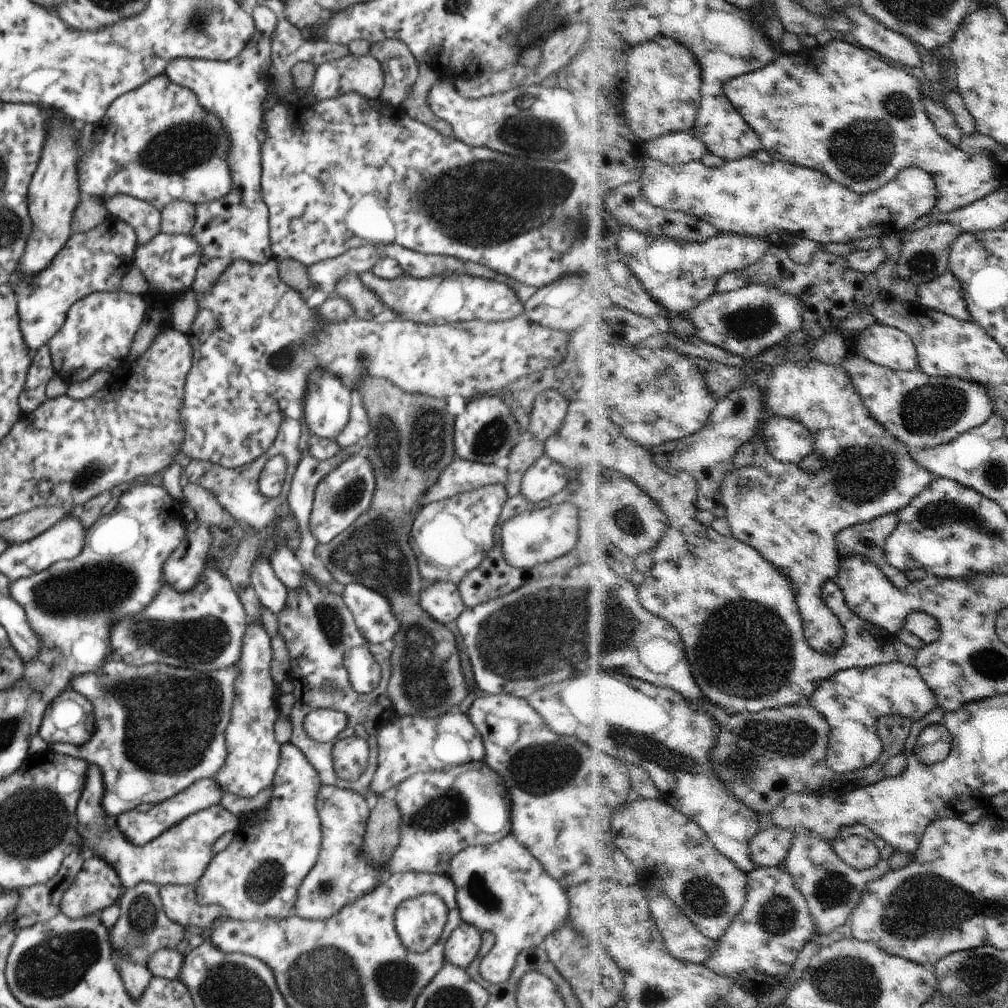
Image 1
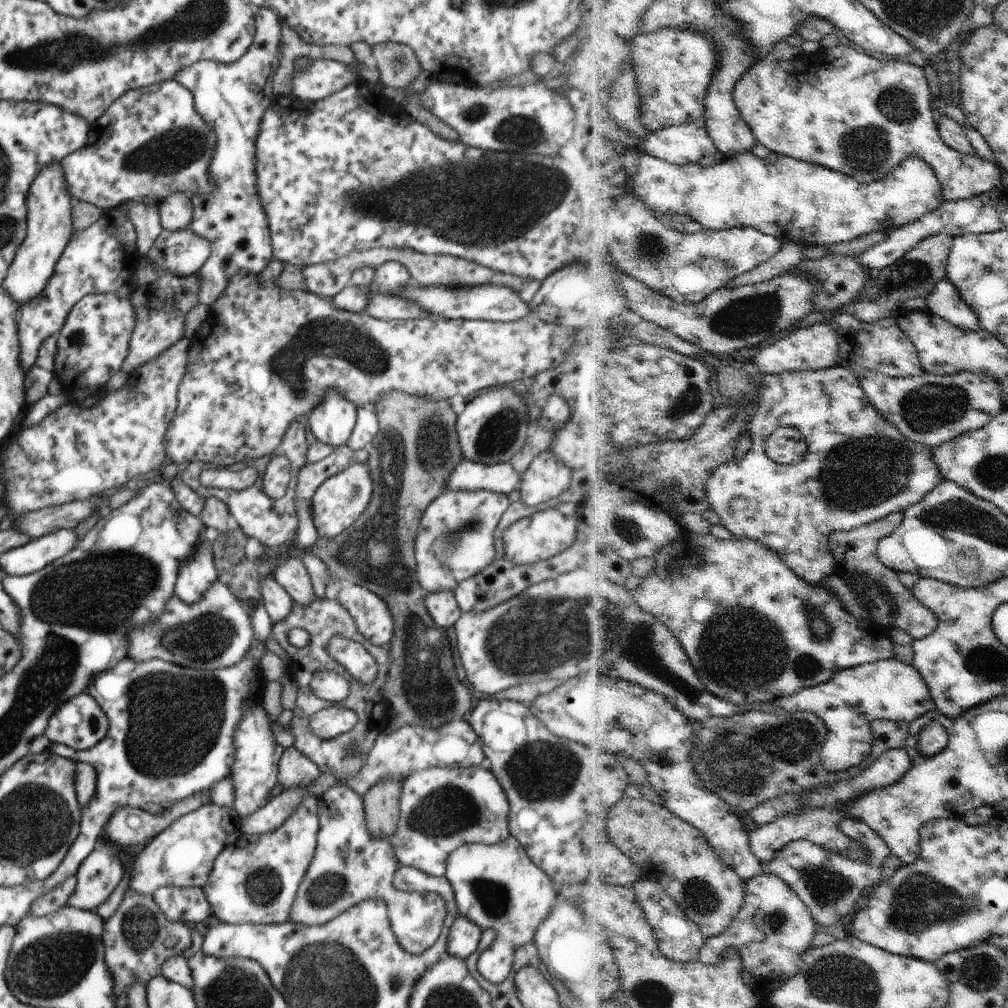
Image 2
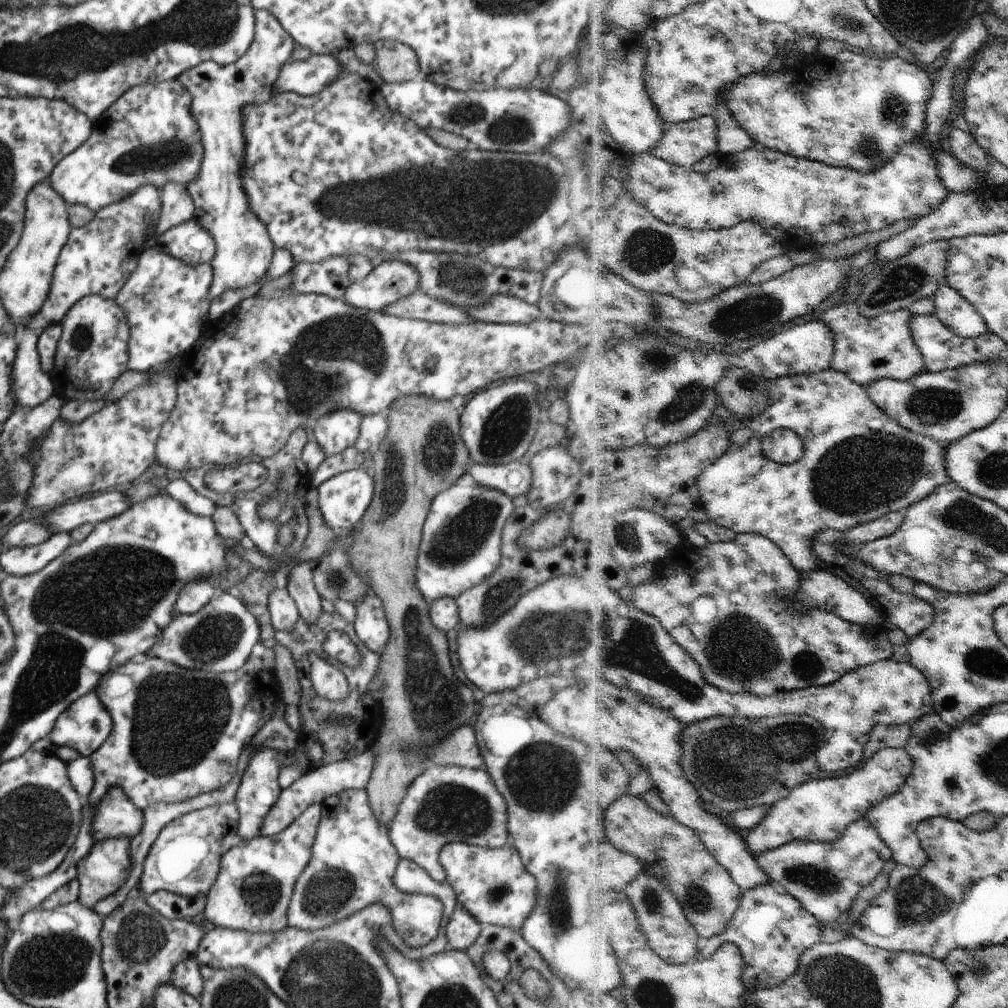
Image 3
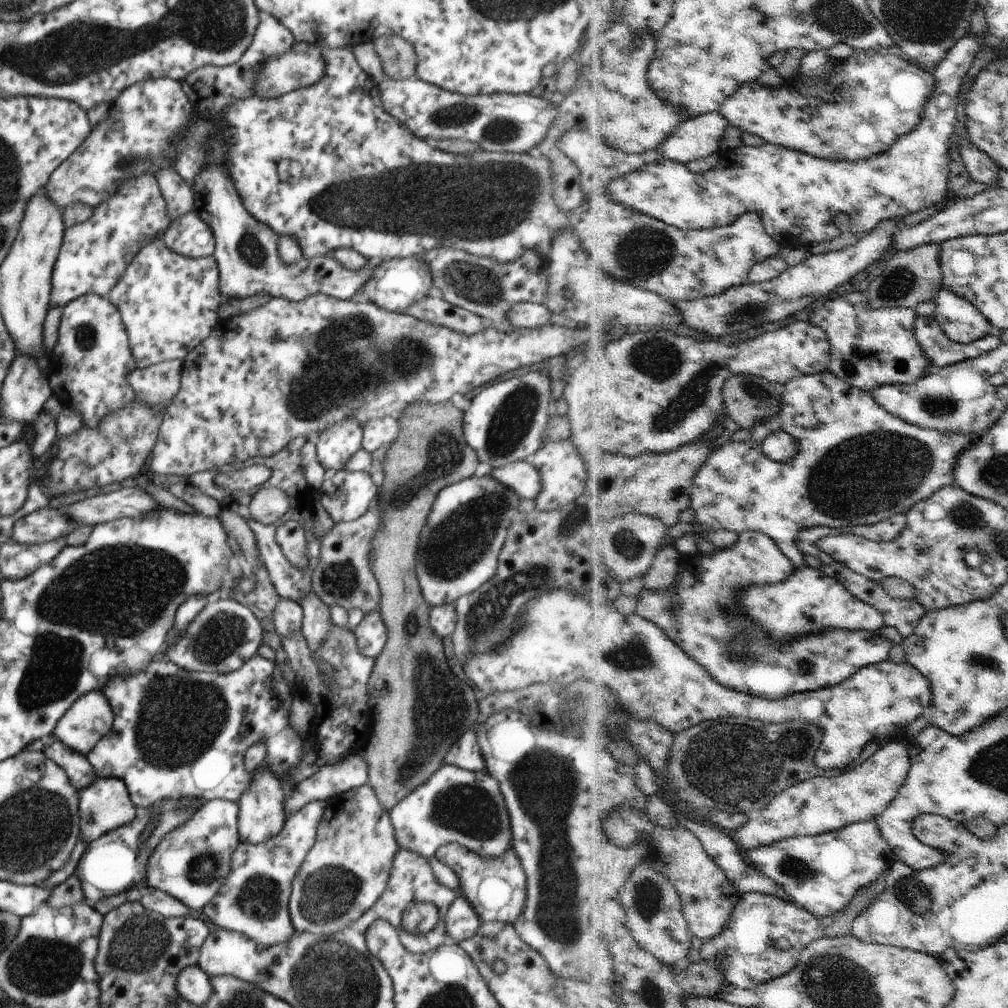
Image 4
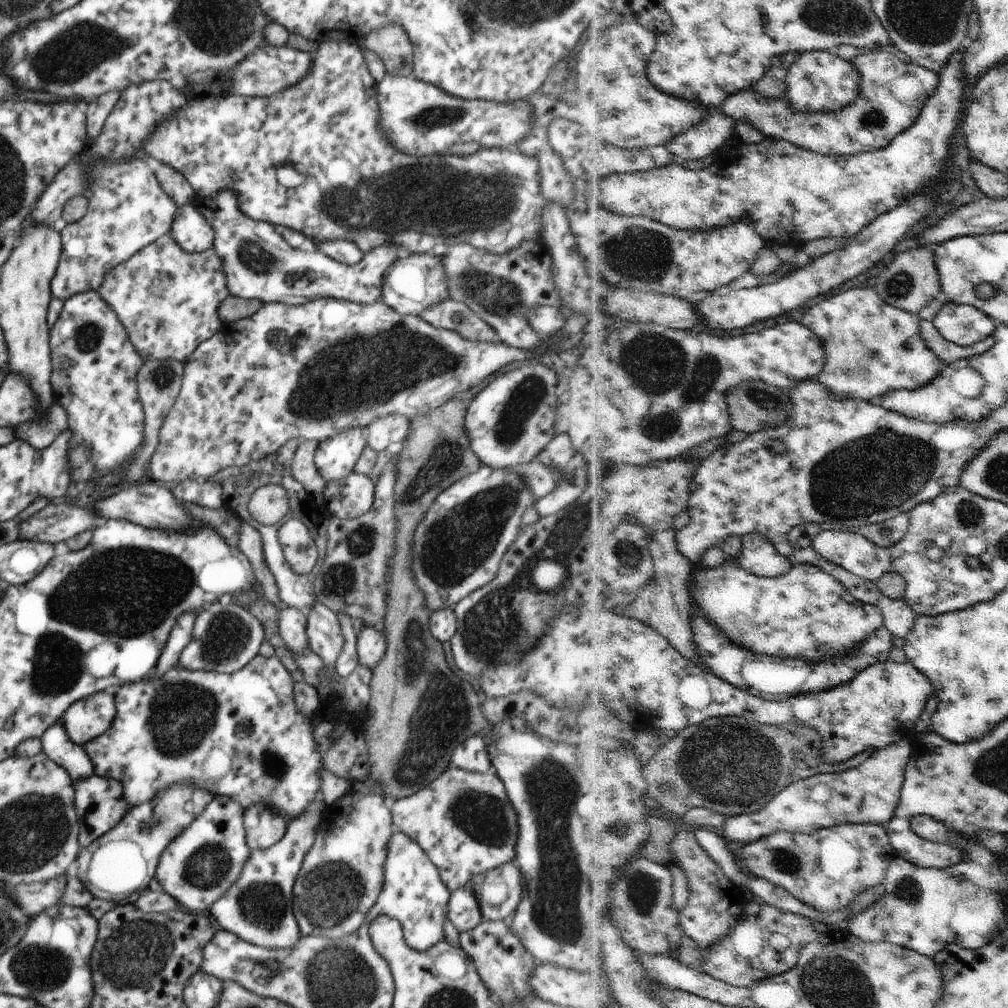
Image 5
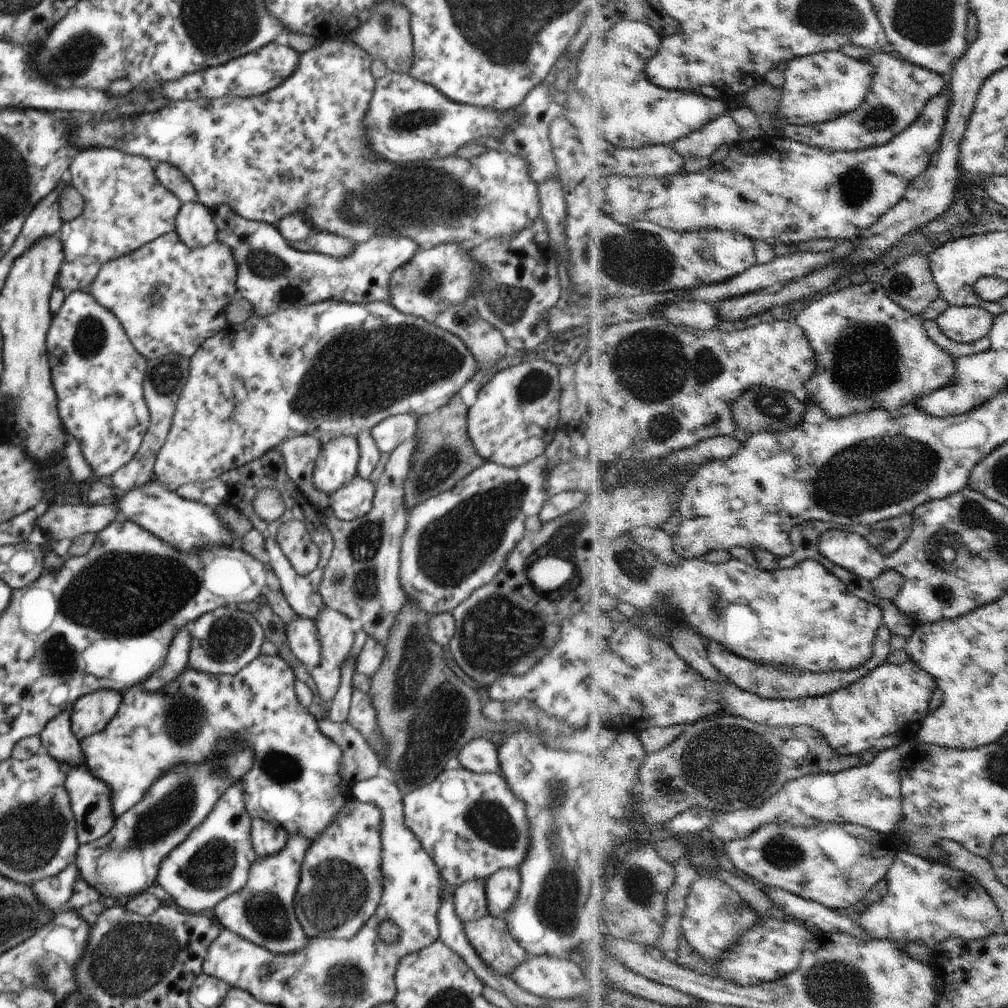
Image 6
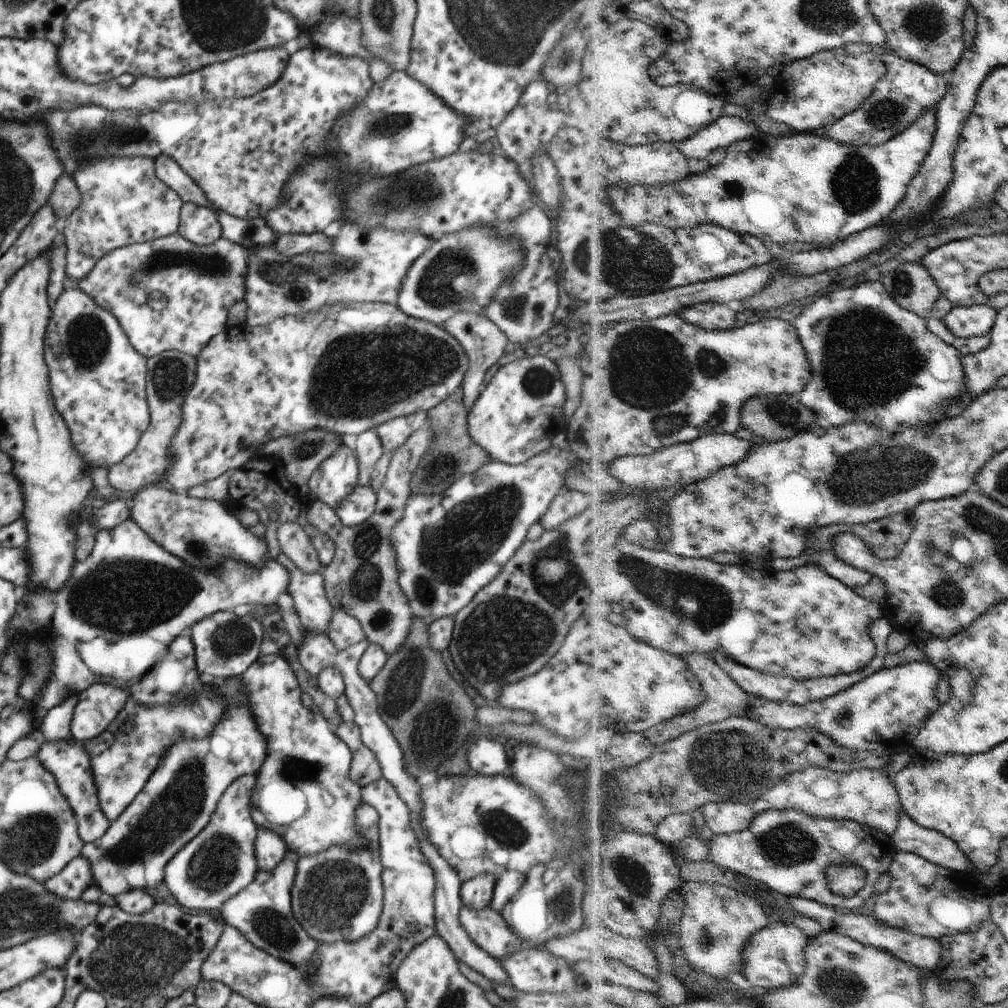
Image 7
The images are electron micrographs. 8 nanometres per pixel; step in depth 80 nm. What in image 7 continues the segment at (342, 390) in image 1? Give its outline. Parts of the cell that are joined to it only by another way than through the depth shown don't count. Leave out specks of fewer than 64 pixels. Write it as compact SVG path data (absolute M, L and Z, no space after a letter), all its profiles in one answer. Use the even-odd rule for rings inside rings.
M341 443L310 474L306 490L313 500L335 508L358 484L355 451Z

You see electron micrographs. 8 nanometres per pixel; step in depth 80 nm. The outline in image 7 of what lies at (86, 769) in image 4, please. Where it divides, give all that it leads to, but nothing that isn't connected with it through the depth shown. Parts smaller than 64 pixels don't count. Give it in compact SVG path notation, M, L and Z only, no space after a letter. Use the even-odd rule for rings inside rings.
M74 693L73 695L69 695L68 697L64 697L64 701L53 708L50 708L45 716L42 718L40 722L40 727L38 728L38 734L42 738L45 743L55 743L59 741L69 741L73 740L70 735L70 720L72 717L72 712L77 702L76 696L79 693Z

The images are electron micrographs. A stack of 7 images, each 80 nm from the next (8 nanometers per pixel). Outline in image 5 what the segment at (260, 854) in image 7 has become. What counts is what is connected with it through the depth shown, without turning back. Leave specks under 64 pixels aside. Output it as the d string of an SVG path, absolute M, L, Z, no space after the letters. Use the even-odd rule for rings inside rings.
M252 804L242 812L245 844L250 850L272 845L284 833L286 822L275 811L262 804Z

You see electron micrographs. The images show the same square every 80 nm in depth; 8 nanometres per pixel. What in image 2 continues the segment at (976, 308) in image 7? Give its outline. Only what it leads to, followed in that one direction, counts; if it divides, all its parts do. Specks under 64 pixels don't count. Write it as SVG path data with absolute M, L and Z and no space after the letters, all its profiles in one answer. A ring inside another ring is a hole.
M948 276L936 284L935 290L926 298L926 303L931 311L946 318L950 323L965 330L981 329L978 314Z

